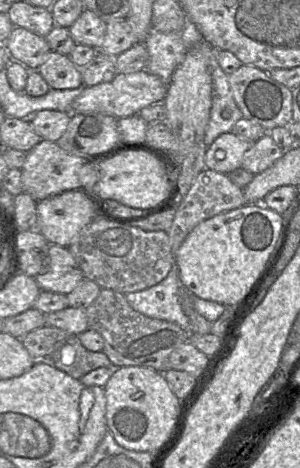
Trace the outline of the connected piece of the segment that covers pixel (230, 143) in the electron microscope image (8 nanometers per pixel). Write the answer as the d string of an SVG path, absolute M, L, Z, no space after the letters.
M223 133L207 147L205 152L205 166L222 174L241 168L244 153L256 141L242 139L235 134Z

